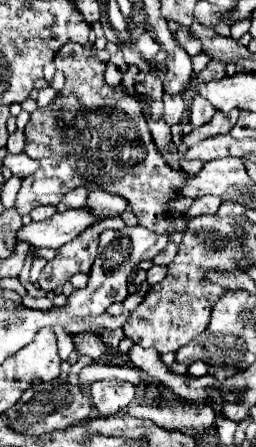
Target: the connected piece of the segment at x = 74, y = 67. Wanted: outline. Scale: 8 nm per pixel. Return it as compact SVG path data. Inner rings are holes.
M68 42L64 44L54 58L54 64L58 70L64 72L66 76L66 84L64 90L58 94L60 102L60 114L54 114L54 126L64 126L64 128L76 128L74 130L54 130L54 132L26 132L26 146L24 152L40 162L40 168L22 180L22 188L18 192L18 200L16 200L16 210L20 214L30 214L36 206L42 204L50 204L56 206L60 204L62 196L78 186L86 186L86 190L104 190L104 192L112 192L112 194L120 194L130 202L132 212L138 216L140 224L156 234L172 234L172 232L184 232L186 224L190 222L188 214L180 214L176 218L168 216L168 204L172 200L176 200L176 192L180 192L180 188L184 186L184 180L188 180L188 174L182 170L172 170L164 158L160 156L160 152L154 146L154 140L150 136L146 118L142 114L140 102L130 96L120 84L108 86L104 80L104 70L106 64L96 60L96 56L88 50L84 50L84 46L76 44L76 42Z

